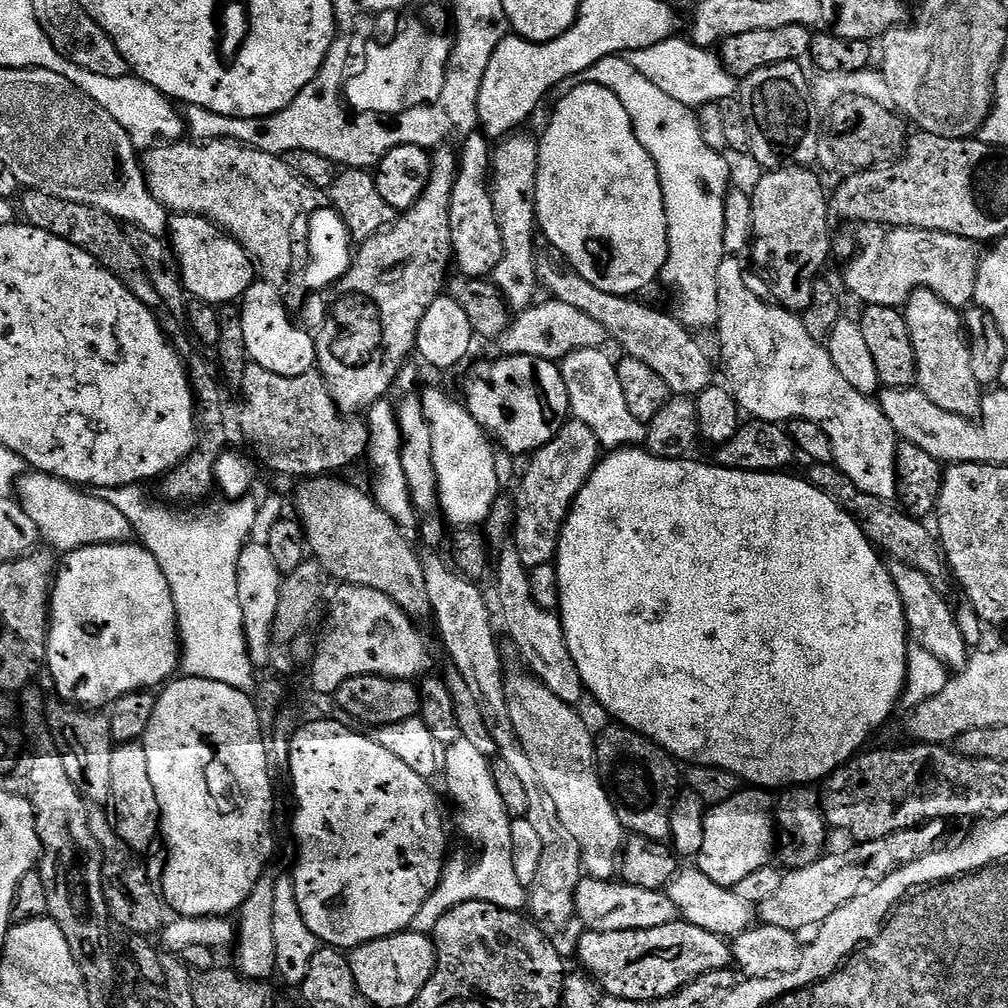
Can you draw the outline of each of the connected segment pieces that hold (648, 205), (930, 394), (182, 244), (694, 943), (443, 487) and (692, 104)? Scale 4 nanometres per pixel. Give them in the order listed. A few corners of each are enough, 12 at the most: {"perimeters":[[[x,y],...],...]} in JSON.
{"perimeters":[[[576,84],[536,222],[598,290],[661,279],[668,219],[626,106]],[[929,288],[903,313],[916,384],[950,414],[979,417],[965,317]],[[176,214],[170,247],[189,297],[239,301],[258,268],[204,216]],[[687,922],[584,930],[576,952],[608,996],[666,999],[733,963]],[[419,397],[439,511],[483,525],[502,492],[497,449],[461,401]],[[685,37],[624,57],[690,109],[729,100],[737,77]]]}

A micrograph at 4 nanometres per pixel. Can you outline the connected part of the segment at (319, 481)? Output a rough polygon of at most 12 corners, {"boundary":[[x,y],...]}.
{"boundary":[[305,479],[296,512],[336,582],[429,615],[423,559],[371,495]]}

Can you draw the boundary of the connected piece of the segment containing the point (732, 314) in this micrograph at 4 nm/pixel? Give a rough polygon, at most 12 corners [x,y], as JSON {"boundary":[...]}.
{"boundary":[[732,258],[726,384],[753,420],[809,420],[858,490],[898,496],[898,437],[803,319]]}

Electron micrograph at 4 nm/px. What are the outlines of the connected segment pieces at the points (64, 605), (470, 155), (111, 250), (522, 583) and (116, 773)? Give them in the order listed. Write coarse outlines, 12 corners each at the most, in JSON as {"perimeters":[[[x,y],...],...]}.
{"perimeters":[[[136,542],[63,557],[46,672],[104,710],[181,667],[175,602]],[[465,135],[451,192],[459,273],[491,275],[501,256],[490,187],[492,142]],[[28,190],[18,208],[34,228],[89,252],[147,308],[162,294],[121,221]],[[515,546],[499,556],[500,612],[527,667],[562,702],[586,689],[559,615],[536,601]],[[143,743],[116,744],[110,808],[122,843],[157,843],[158,794]]]}

